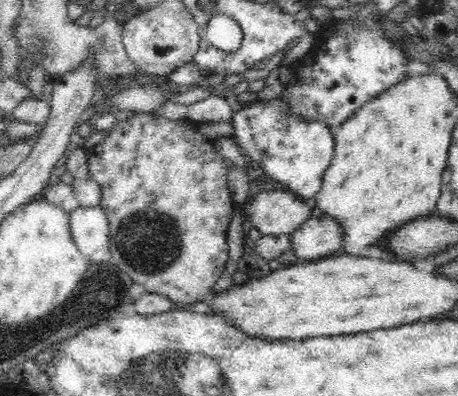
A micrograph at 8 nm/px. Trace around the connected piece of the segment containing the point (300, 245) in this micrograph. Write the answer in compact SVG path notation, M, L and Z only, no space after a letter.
M315 213L291 234L295 258L310 262L330 256L342 246L343 230L328 215Z

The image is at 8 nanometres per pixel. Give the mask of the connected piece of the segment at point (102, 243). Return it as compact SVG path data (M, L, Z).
M100 205L80 206L69 213L69 219L75 245L90 263L111 262L110 227L105 210Z

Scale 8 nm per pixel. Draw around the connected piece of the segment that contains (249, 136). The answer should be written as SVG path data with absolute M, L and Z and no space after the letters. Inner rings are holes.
M280 98L236 106L233 136L249 162L256 162L264 174L282 184L284 190L302 200L314 198L321 189L326 169L334 158L334 131L320 120L302 120L289 114Z

